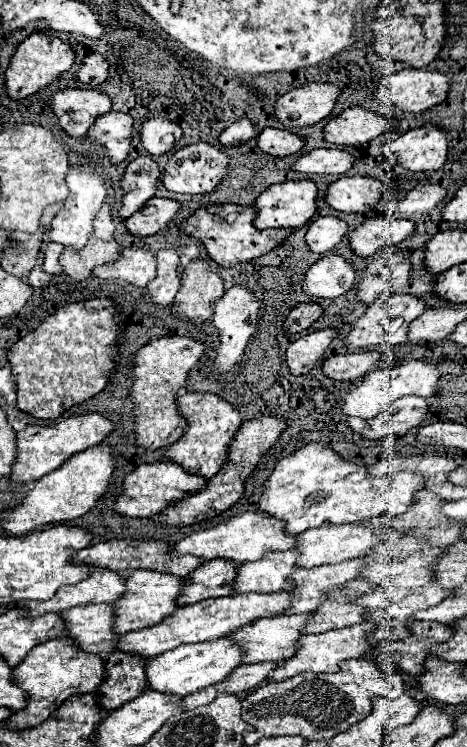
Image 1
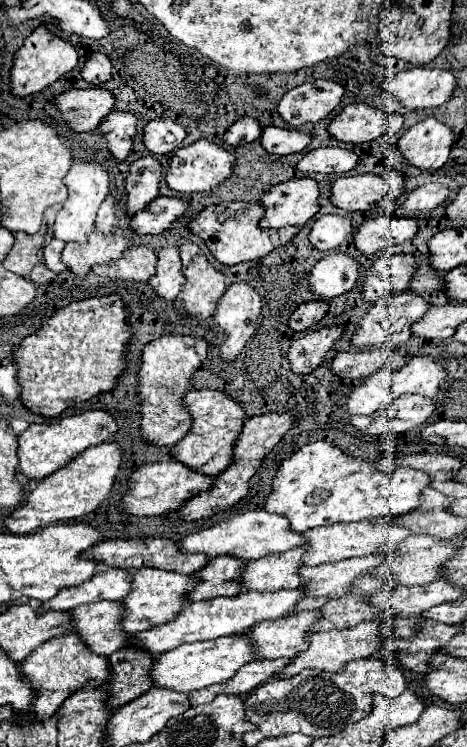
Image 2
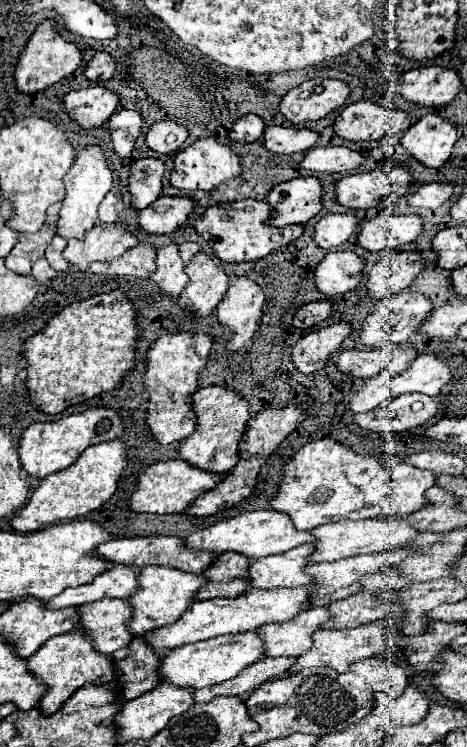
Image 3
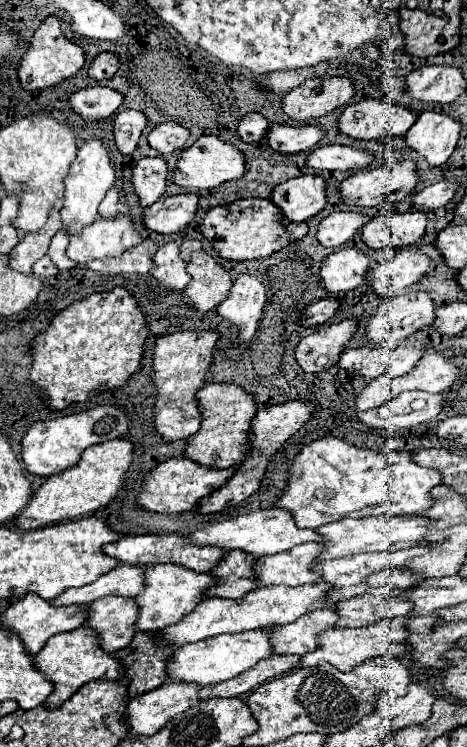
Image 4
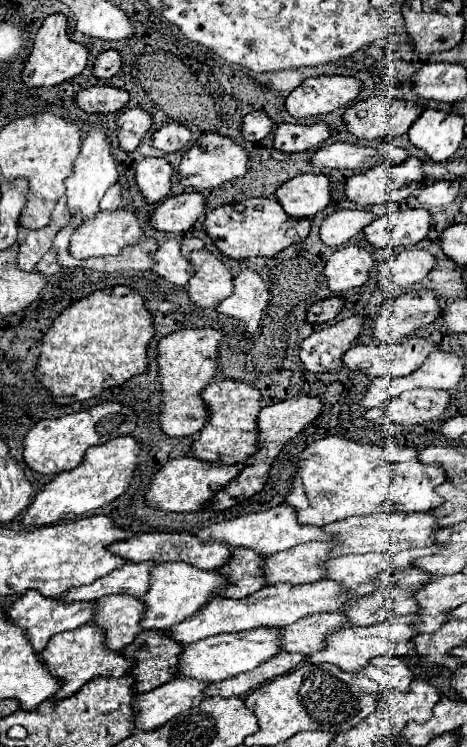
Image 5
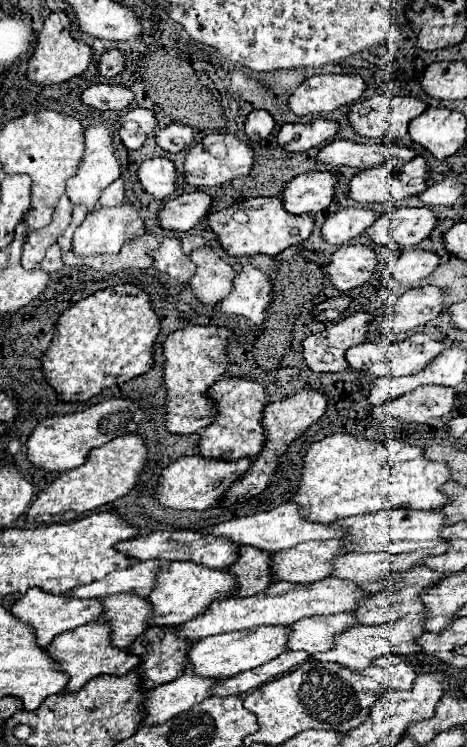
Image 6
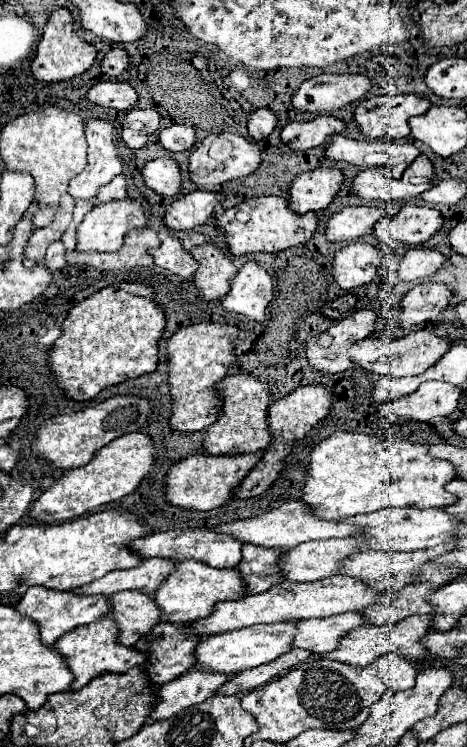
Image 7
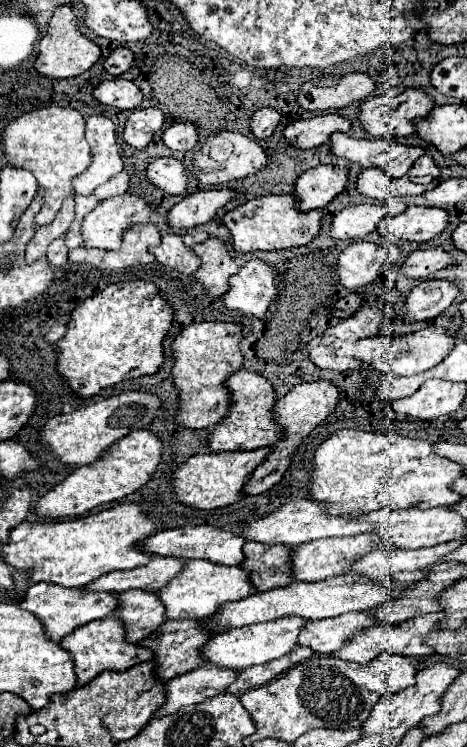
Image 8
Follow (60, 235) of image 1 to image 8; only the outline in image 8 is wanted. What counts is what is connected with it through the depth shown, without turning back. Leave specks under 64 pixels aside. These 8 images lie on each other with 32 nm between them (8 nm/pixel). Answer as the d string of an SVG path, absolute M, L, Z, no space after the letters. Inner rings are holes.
M90 116L86 120L86 140L90 144L92 162L90 166L72 180L76 196L90 196L94 190L120 174L124 164L120 148L116 144L116 126L110 118Z

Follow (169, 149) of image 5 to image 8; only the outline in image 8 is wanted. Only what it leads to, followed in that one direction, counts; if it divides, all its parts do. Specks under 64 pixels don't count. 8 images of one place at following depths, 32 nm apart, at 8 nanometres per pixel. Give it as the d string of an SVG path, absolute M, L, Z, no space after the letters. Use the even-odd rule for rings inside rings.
M174 122L170 128L162 130L162 142L170 150L192 150L198 142L196 126L184 124L184 122Z

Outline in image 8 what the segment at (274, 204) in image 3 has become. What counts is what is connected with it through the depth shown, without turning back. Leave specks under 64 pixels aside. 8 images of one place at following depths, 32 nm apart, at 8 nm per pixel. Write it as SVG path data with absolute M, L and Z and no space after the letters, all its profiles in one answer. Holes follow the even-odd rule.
M316 166L306 170L294 184L294 200L300 212L326 208L328 202L344 190L348 170L340 166Z

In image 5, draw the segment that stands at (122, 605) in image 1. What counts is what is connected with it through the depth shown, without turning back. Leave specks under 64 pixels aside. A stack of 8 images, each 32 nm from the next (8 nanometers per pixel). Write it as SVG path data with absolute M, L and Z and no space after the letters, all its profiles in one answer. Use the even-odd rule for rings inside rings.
M156 564L150 570L150 588L140 598L144 604L144 614L140 620L140 626L144 630L166 630L172 624L178 624L180 620L186 620L200 608L200 604L206 604L214 598L216 588L224 588L224 576L218 572L200 572L198 568L192 568L188 564Z

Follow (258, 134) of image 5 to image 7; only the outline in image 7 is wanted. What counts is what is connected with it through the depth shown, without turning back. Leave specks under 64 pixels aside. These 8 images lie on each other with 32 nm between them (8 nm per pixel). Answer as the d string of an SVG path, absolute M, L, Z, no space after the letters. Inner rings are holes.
M256 110L250 114L248 118L248 134L254 138L254 140L262 140L266 136L272 134L274 126L276 126L276 114L272 110Z

